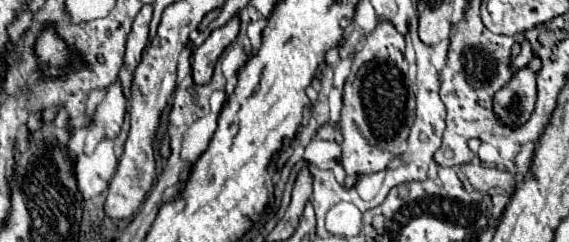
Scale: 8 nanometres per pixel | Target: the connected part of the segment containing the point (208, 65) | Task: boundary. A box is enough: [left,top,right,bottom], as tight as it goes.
[191,16,239,86]

